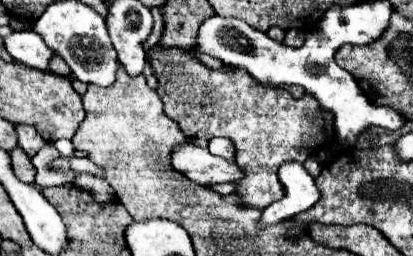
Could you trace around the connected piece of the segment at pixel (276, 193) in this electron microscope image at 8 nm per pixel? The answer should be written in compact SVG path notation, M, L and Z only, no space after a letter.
M155 45L147 53L147 59L157 77L157 95L161 97L167 109L167 117L179 123L179 127L189 139L203 137L203 139L211 140L213 137L227 137L233 141L237 163L249 169L249 175L243 177L243 181L239 181L239 195L241 195L239 199L247 203L249 207L265 209L267 205L283 199L285 189L277 177L279 165L283 165L285 161L305 163L305 159L313 153L319 135L323 135L325 129L327 129L327 139L329 135L333 137L333 113L323 111L319 101L311 93L305 93L301 101L289 103L291 93L287 89L265 87L253 81L253 77L247 75L245 69L231 69L231 67L227 67L227 71L209 69L195 57L193 51L183 51L177 47L165 49L161 45Z

